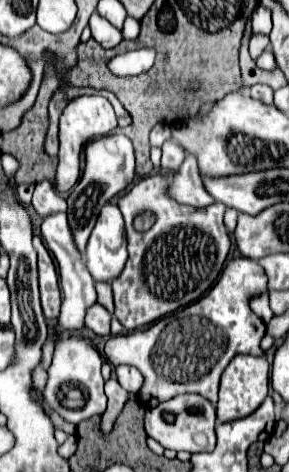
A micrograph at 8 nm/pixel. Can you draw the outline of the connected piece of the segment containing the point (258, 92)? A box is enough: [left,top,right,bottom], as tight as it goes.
[251,84,273,104]

